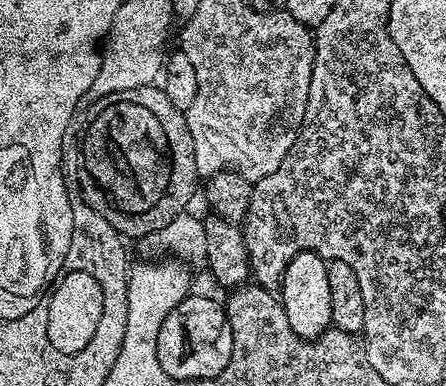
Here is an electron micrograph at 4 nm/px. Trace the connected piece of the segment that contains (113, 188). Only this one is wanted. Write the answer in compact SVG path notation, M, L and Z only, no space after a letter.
M154 84L132 88L128 92L109 94L97 99L91 106L94 107L90 110L90 123L87 124L86 131L82 134L82 151L78 154L79 160L82 161L82 167L79 168L78 175L76 175L82 201L87 202L96 212L100 212L100 216L104 216L104 220L108 220L108 224L112 224L112 228L116 228L119 234L125 236L127 239L135 238L135 240L141 240L147 234L156 233L158 230L164 228L165 225L171 224L172 220L181 214L187 213L189 206L186 205L193 200L194 189L197 186L199 189L200 186L200 178L198 182L200 163L197 154L194 153L194 141L186 123L185 113L178 110L176 104L172 104L172 100L168 100L166 93Z

